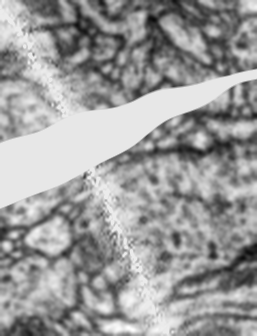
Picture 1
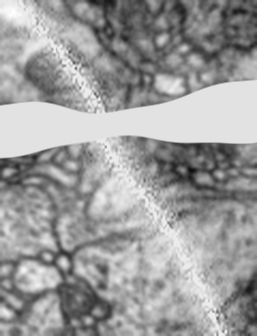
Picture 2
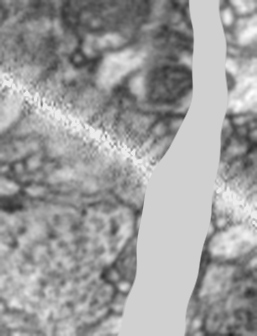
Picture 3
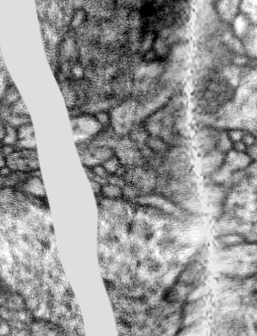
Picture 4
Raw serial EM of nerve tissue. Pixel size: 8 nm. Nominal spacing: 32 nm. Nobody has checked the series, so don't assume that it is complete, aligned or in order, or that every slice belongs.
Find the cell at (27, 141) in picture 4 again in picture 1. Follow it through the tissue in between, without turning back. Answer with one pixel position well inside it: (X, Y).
(186, 36)

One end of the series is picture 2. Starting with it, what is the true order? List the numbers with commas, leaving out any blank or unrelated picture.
2, 3, 4, 1

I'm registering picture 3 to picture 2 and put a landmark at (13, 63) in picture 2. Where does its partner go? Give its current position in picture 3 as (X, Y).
(244, 75)

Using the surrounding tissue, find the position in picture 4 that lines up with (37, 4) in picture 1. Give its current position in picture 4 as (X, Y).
(214, 103)

